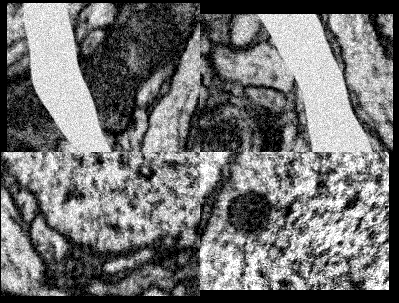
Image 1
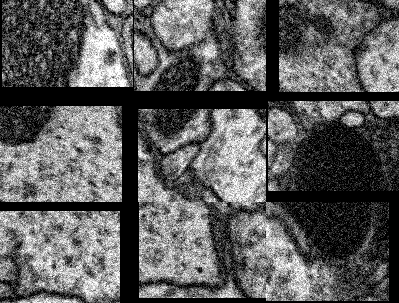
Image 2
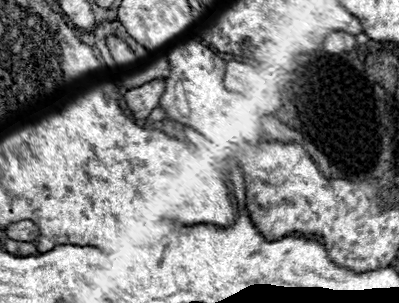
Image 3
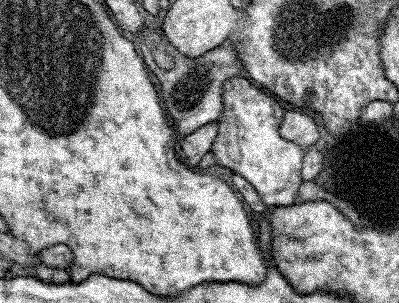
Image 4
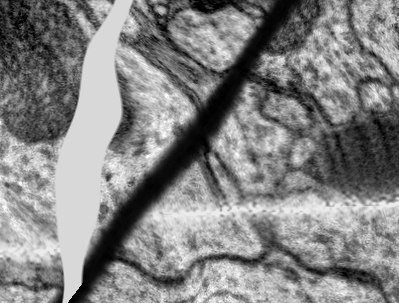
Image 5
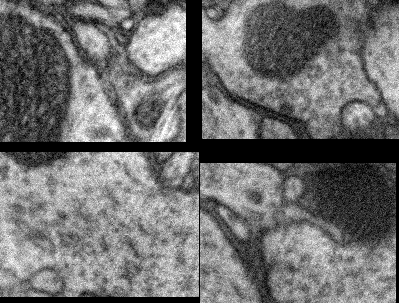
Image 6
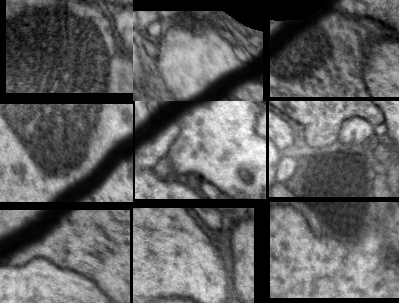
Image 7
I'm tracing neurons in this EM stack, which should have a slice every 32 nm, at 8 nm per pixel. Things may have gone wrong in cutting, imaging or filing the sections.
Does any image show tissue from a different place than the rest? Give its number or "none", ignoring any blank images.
1

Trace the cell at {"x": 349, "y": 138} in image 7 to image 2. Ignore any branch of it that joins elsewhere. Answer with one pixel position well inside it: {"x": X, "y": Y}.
{"x": 353, "y": 119}

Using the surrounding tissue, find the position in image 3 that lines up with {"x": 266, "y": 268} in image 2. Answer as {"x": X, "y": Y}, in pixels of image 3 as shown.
{"x": 292, "y": 194}

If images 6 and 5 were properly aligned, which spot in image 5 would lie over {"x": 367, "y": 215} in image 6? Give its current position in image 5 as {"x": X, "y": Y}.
{"x": 380, "y": 181}

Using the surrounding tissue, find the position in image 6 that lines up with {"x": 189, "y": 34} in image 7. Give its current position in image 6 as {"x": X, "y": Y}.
{"x": 158, "y": 20}

